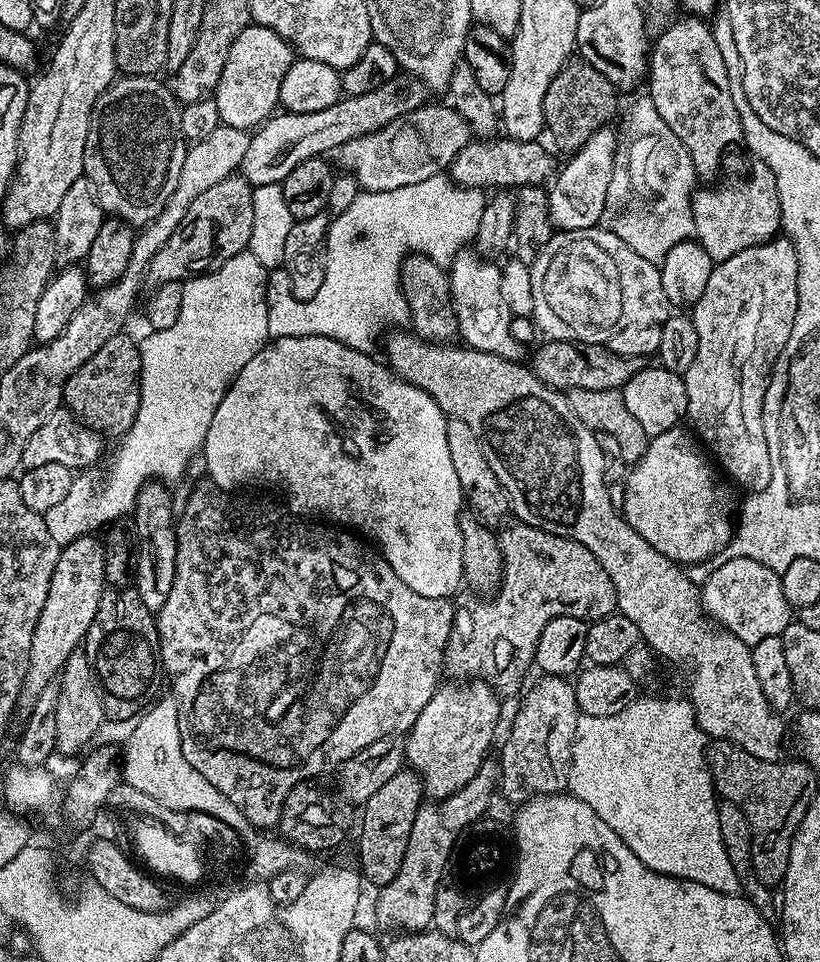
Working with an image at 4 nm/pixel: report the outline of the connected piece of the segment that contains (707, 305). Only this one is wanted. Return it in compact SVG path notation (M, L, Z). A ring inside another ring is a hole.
M783 234L719 261L713 267L710 282L706 282L706 290L702 290L702 298L698 298L690 308L690 317L698 332L698 354L690 368L683 372L687 419L692 420L695 435L703 441L726 476L728 471L727 479L733 485L741 484L748 494L766 490L772 477L768 469L770 454L767 450L756 452L755 444L761 443L764 435L762 410L768 377L786 346L786 338L790 338L790 330L794 330L794 314L798 314L798 254L791 240Z

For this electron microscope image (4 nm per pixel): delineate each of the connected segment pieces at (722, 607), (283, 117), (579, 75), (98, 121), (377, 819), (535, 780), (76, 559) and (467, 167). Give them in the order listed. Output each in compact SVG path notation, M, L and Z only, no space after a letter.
M728 558L725 564L720 564L708 576L708 581L702 584L703 610L719 627L728 631L730 634L742 638L742 642L746 642L749 646L762 642L762 638L770 638L771 636L783 637L786 626L793 623L794 609L788 604L785 595L782 592L782 582L780 581L781 573L776 572L770 566L762 566L762 562L754 562L754 558Z
M397 74L393 80L378 86L378 90L370 94L344 96L334 102L334 106L326 106L326 110L314 110L314 114L281 111L269 116L251 133L250 146L246 146L246 154L242 158L239 171L255 187L283 185L294 166L302 166L302 162L310 158L328 154L324 152L335 153L346 142L362 134L377 132L379 128L385 128L407 112L424 107L425 103L424 85L407 74Z
M573 58L558 70L554 82L550 82L550 90L546 90L546 102L544 103L544 127L547 135L552 135L552 140L564 151L564 154L571 154L579 151L592 134L599 128L605 127L608 120L616 112L616 96L618 90L606 78L606 74L598 74L594 66L590 66L584 60Z
M121 75L113 80L112 85L94 102L94 110L90 114L90 130L86 134L84 176L92 183L92 188L96 191L96 201L100 203L100 208L108 216L117 216L120 220L125 220L127 224L133 226L143 226L149 224L154 218L158 218L158 214L162 214L162 206L166 206L166 202L170 202L170 194L174 194L174 186L178 186L178 174L182 171L182 162L189 149L180 129L180 110L181 105L173 96L171 87L165 81L163 84L156 76Z
M401 770L394 774L394 778L388 779L378 791L372 795L362 806L364 817L360 820L360 864L358 871L365 881L368 880L375 886L383 886L386 882L391 882L394 874L402 866L402 858L406 858L406 842L410 842L410 829L414 826L414 818L418 810L422 807L425 799L424 784L419 776L411 770Z
M541 675L540 681L529 690L512 720L512 729L508 732L508 741L498 753L500 762L500 787L508 800L523 802L533 796L560 794L568 786L568 767L572 765L572 747L576 737L576 727L581 718L581 710L576 701L576 689L565 677Z
M89 534L63 545L58 562L54 565L54 575L50 578L46 606L42 606L42 614L38 614L38 626L34 628L26 678L22 680L22 690L18 692L17 717L28 717L38 703L42 690L57 683L70 654L77 652L83 645L84 636L90 630L90 622L94 622L94 614L98 614L98 602L102 602L105 590L103 543L95 535Z
M507 138L485 139L483 142L469 142L459 154L452 159L450 179L464 188L478 188L481 190L517 190L528 185L543 185L551 181L554 176L552 156L536 140L509 140Z

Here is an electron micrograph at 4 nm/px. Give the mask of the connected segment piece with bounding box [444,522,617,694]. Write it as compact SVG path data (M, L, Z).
M521 522L513 523L501 527L498 532L500 553L504 556L504 573L499 587L491 598L472 598L476 600L455 605L456 617L452 620L450 638L444 651L444 667L447 675L452 675L449 677L479 678L500 694L514 691L523 682L528 667L533 667L538 638L542 630L546 630L546 622L563 616L591 622L617 611L614 584L590 550L570 538Z

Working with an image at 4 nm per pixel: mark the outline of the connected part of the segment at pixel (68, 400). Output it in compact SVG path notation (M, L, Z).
M128 334L110 338L66 382L63 407L70 409L78 420L93 428L101 437L123 438L130 430L140 405L140 346Z

